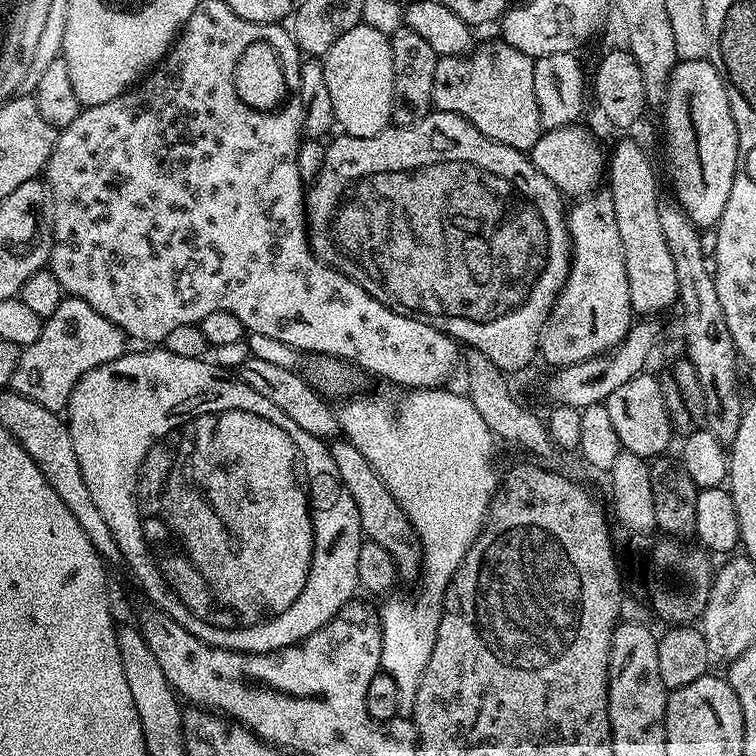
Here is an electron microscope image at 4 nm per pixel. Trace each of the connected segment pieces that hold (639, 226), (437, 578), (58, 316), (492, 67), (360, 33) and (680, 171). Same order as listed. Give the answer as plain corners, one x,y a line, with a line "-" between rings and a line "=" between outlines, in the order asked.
620,140
616,144
616,149
610,152
610,159
606,164
606,187
614,198
614,218
618,218
618,234
622,237
624,247
633,313
644,318
655,317
660,314
656,312
664,312
671,304
673,307
677,303
678,278
674,278
674,258
670,258
670,246
666,246
666,238
662,235
658,223
661,193
656,192
656,172
652,169
652,164
638,141
=
414,388
411,390
388,390
376,392
373,396
353,395
339,405
336,417
340,423
343,439
348,440
366,462
382,478
382,486
394,494
398,506
410,518
412,529
420,541
420,593
417,596
387,597
384,605
379,605
380,629
385,634
392,632
428,632
435,633
440,614
444,610
444,595
452,575
458,570
466,550
474,546
478,534
484,528
488,518
488,508
492,504
492,495
498,487
496,476
497,441
492,431
482,422
482,414
474,410
467,395
448,392
444,388
=
65,295
58,310
44,320
44,329
42,334
38,334
38,342
27,345
21,351
10,385
11,391
38,402
38,406
46,406
46,410
63,413
77,382
98,366
123,356
126,351
124,343
124,331
114,326
110,318
102,318
102,314
98,314
90,302
=
497,42
473,47
472,51
462,56
442,56
437,59
434,70
434,94
432,103
437,112
453,112
466,118
486,138
502,142
516,148
519,152
528,152
538,142
540,133
540,111
538,98
534,98
534,60
514,50
514,46
=
361,23
354,30
346,30
334,46
322,58
326,70
326,86
330,90
330,99
334,105
336,124
341,133
370,138
383,132
394,120
394,105
397,101
394,90
394,58
390,54
390,37
382,34
382,30
374,30
374,26
=
680,60
670,74
664,111
664,136
668,139
668,172
672,175
671,195
697,228
715,228
726,210
730,186
738,162
738,130
726,98
726,86
712,61

